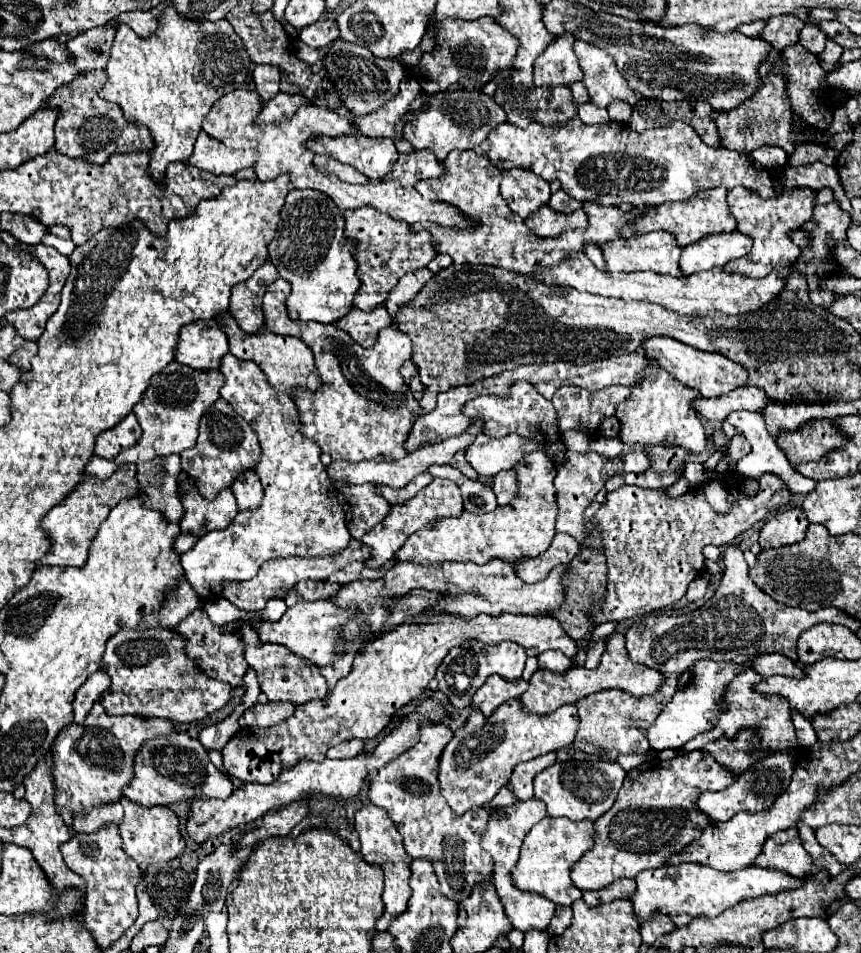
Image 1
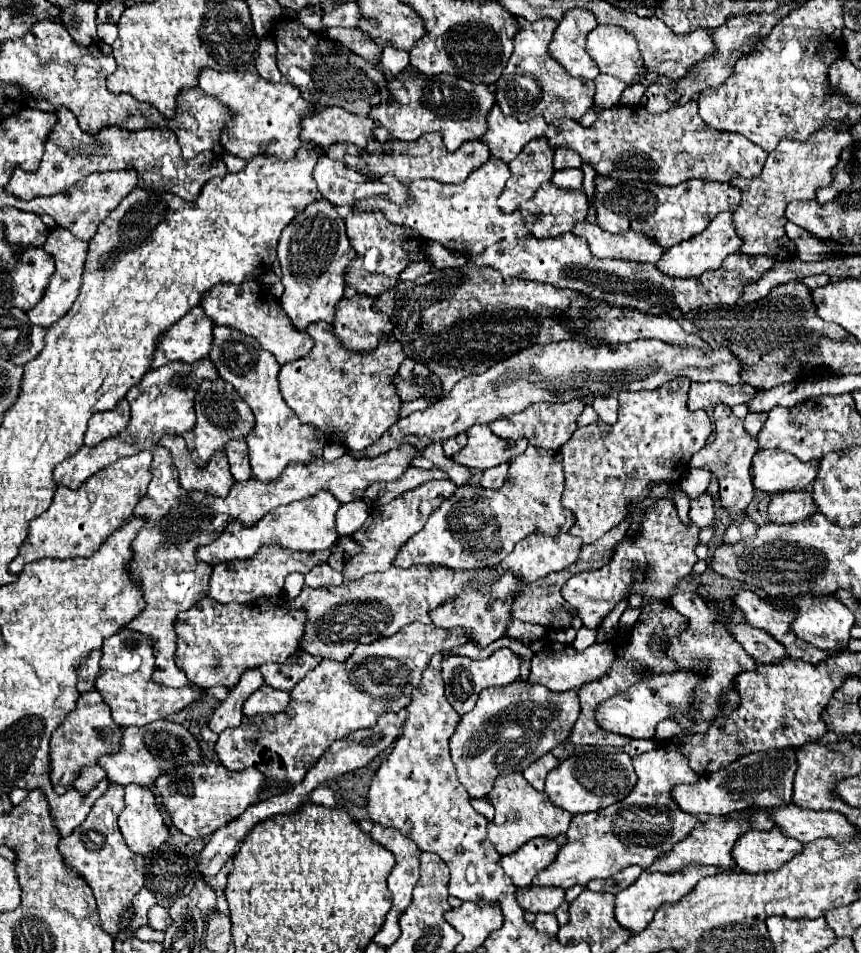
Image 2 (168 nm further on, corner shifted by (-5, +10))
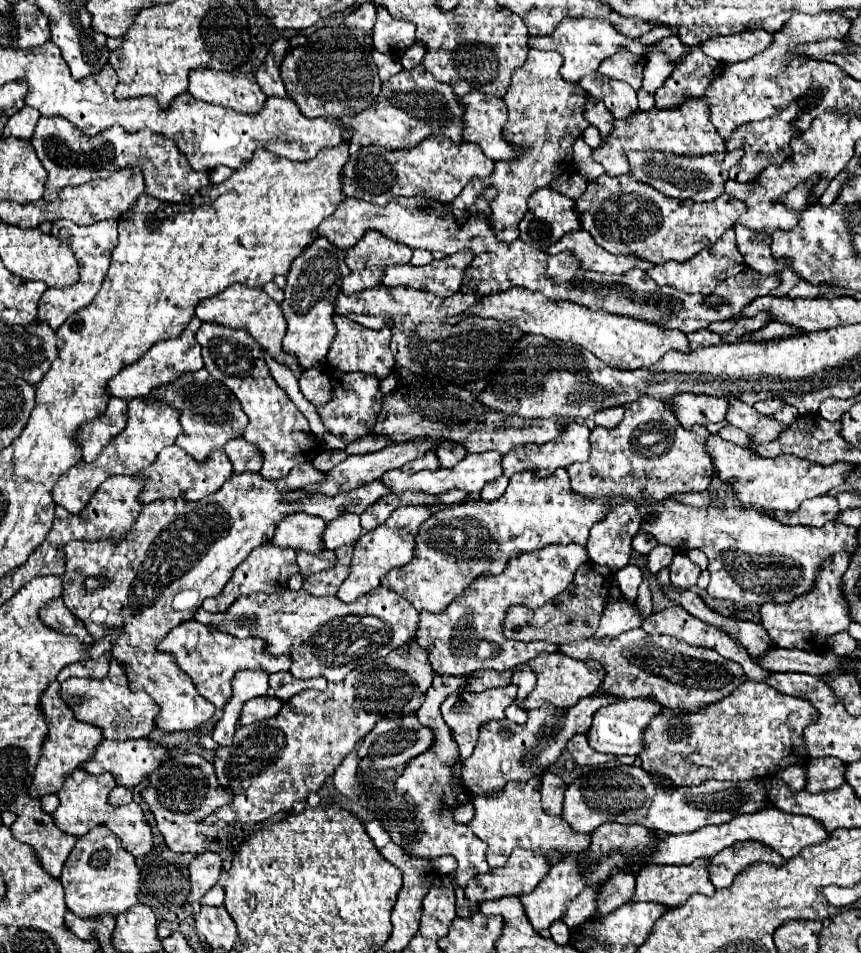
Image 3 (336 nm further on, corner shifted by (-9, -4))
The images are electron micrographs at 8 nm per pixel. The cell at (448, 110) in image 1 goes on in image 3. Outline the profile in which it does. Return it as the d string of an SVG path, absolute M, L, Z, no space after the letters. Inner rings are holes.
M416 66L412 72L402 70L400 74L392 76L388 82L382 82L382 92L376 102L356 114L338 120L342 126L352 130L356 136L358 146L380 146L388 150L400 148L416 148L424 138L432 134L448 136L454 144L462 144L462 130L464 130L464 108L456 104L456 96L448 84L436 82L424 66Z

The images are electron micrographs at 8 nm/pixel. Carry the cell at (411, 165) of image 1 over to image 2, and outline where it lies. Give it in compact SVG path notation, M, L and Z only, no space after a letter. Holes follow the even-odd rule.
M428 132L428 134L422 134L412 144L408 144L408 142L380 144L378 140L370 140L364 148L348 144L348 142L332 144L328 148L328 158L344 162L348 168L354 168L356 172L360 172L368 178L380 178L384 174L394 172L394 176L402 184L410 184L412 180L418 180L418 178L434 178L444 184L460 184L474 170L478 170L484 162L488 162L490 150L488 150L488 146L484 146L482 140L468 140L468 142L464 142L464 146L460 146L460 150L448 152L448 148L442 142L442 136L438 132Z

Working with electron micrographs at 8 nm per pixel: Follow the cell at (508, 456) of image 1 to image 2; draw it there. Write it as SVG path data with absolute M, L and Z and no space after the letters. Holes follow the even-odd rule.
M472 426L472 430L468 430L466 448L462 448L456 456L452 456L452 460L466 468L486 470L502 462L510 462L514 456L522 454L526 446L528 442L524 442L522 438L520 442L516 442L516 446L512 446L502 438L498 438L488 426Z

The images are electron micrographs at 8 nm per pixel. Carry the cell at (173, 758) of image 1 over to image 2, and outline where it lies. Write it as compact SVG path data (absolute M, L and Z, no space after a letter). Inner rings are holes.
M156 720L140 728L138 726L124 728L118 752L114 750L110 754L100 756L98 764L108 772L108 780L114 784L148 786L154 784L156 776L164 774L164 770L172 770L172 766L176 766L178 762L184 760L200 762L200 758L202 758L202 750L194 740L194 736L184 726L168 720Z

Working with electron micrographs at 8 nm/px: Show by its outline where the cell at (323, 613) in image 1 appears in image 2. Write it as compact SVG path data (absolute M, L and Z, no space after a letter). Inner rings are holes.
M206 596L176 616L176 666L186 672L190 682L204 690L216 684L232 688L244 670L260 668L264 662L282 664L288 656L296 654L300 634L304 634L304 618L304 610L272 610L264 598L246 604L220 604Z

